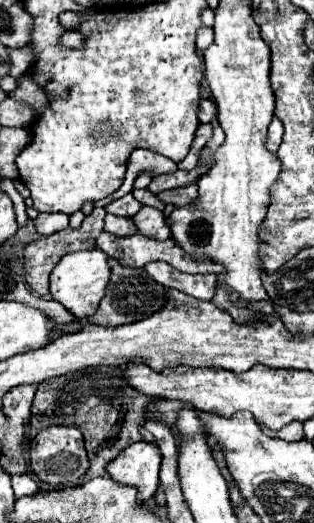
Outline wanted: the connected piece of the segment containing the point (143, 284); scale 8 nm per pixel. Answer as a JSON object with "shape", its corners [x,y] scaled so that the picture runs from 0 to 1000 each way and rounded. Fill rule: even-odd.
{"shape":[[[350,493],[350,512],[357,528],[344,539],[338,566],[325,570],[312,593],[280,608],[287,620],[306,623],[389,623],[389,620],[420,620],[446,608],[465,608],[471,600],[490,600],[510,593],[510,577],[522,577],[522,547],[490,539],[459,524],[459,516],[439,512],[395,512],[382,501]]]}

